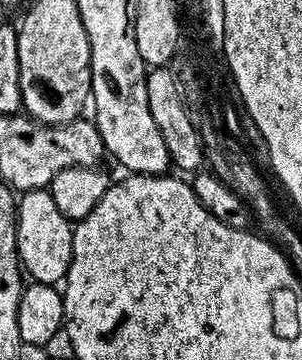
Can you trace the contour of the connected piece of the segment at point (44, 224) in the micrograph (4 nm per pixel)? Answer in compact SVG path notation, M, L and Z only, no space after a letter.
M49 190L27 191L17 200L18 204L18 257L25 274L33 282L58 285L70 271L74 252L74 227L71 220L56 209Z

